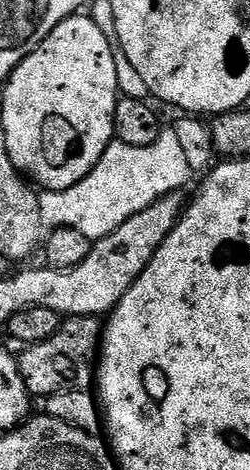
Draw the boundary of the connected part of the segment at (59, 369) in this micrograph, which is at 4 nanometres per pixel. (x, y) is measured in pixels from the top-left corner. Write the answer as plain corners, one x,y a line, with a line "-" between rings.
71,316
62,319
59,330
51,334
38,344
28,345
24,349
25,353
20,353
21,373
23,382
27,382
29,395
34,398
48,398
55,394
64,392
88,392
94,387
97,375
97,365
99,363
99,353
101,351
101,337
103,335
103,320
100,316

